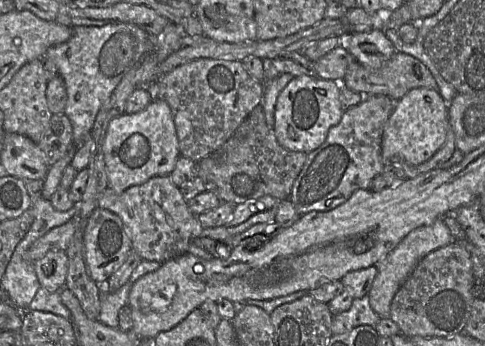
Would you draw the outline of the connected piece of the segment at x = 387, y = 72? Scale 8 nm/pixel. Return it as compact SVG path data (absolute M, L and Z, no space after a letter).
M395 52L379 69L369 69L353 60L340 82L342 88L347 88L362 95L386 95L394 101L400 100L408 91L414 88L438 90L437 83L429 69L418 59Z

